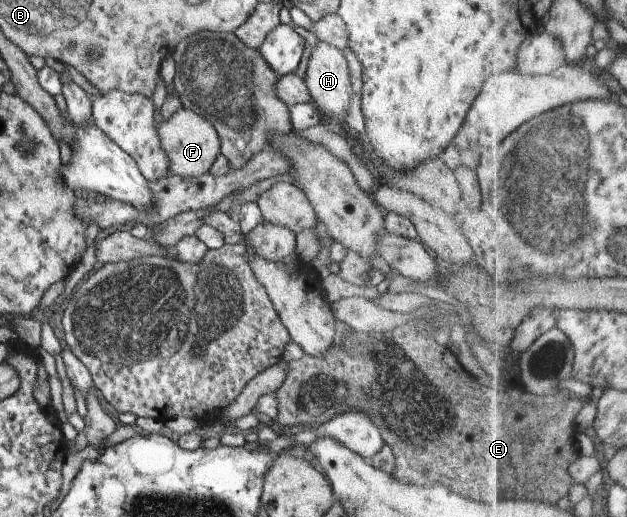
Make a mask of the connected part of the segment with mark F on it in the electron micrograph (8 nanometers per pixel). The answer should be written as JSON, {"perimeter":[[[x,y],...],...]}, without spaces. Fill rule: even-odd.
{"perimeter":[[[181,106],[169,118],[162,118],[159,124],[155,124],[155,128],[158,146],[162,148],[170,163],[166,171],[169,175],[197,177],[206,174],[220,154],[220,141],[211,122],[187,107]]]}

